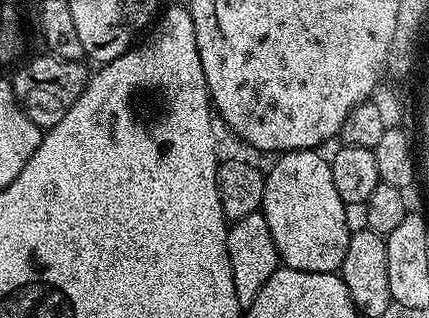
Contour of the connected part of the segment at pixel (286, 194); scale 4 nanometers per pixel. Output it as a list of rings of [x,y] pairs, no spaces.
[[[305,148],[299,152],[283,152],[265,173],[264,198],[260,209],[272,230],[272,238],[278,247],[281,263],[287,268],[299,268],[305,272],[338,272],[348,250],[352,225],[346,221],[348,205],[336,194],[336,182],[332,182],[330,161],[318,150]]]

